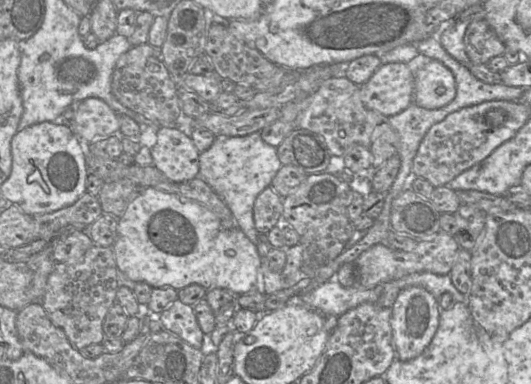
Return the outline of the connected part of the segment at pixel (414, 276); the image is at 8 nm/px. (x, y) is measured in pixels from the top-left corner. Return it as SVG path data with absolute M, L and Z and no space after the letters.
M430 272L412 273L402 278L383 283L384 289L394 289L399 286L422 287L431 293L437 302L440 302L441 296L445 292L451 294L452 300L454 300L454 302L466 302L466 296L455 288L449 274L438 275Z

